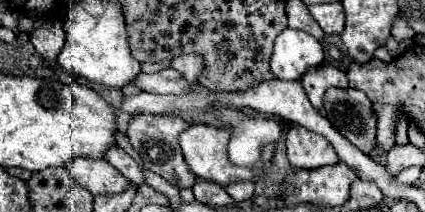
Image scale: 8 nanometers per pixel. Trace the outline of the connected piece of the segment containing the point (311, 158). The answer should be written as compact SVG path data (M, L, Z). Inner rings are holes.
M291 126L287 132L287 158L293 168L321 168L339 160L335 148L327 138L303 126Z

